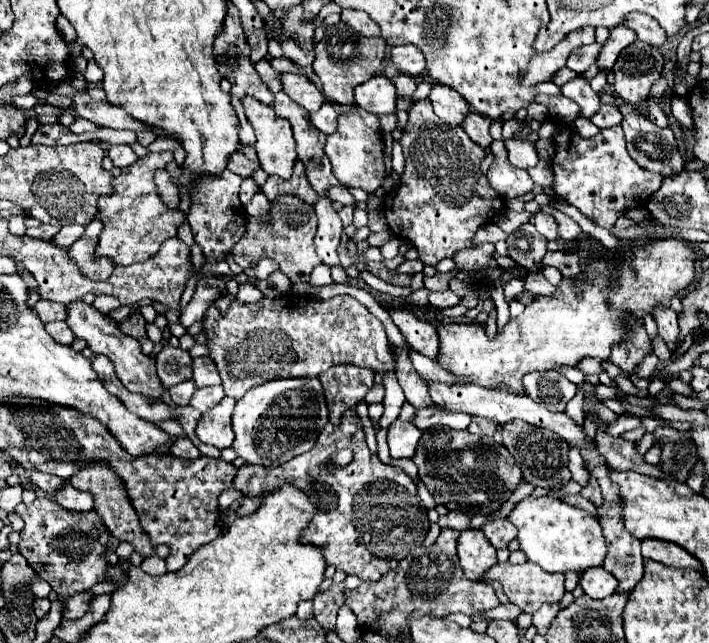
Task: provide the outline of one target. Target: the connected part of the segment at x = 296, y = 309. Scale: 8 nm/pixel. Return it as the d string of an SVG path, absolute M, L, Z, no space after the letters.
M280 296L280 298L262 298L256 304L236 304L230 306L226 314L220 314L212 304L204 316L204 330L208 332L210 358L216 362L222 376L222 386L226 396L240 400L250 388L278 380L278 378L300 378L300 376L318 376L332 366L352 364L368 366L378 372L394 370L396 360L388 348L388 338L382 322L372 316L360 302L350 296L334 296L330 300L304 300L302 296Z

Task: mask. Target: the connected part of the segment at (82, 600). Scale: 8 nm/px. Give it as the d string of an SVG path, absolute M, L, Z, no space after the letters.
M80 592L76 596L70 596L64 602L64 618L70 618L70 620L82 618L88 612L88 600L90 598L92 598L92 594L88 594L88 592Z

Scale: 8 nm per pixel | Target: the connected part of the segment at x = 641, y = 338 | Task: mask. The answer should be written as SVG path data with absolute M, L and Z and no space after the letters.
M636 328L636 336L632 336L632 340L628 340L628 344L618 344L612 350L610 362L614 366L618 366L626 376L636 376L634 368L640 366L640 362L652 352L654 350L652 350L652 344L650 344L646 330Z

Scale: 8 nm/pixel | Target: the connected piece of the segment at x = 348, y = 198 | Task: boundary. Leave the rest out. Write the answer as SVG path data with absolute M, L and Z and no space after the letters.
M340 186L332 188L332 192L328 192L328 194L330 194L330 200L336 200L336 202L340 202L340 204L346 204L346 206L356 206L356 200L354 200L354 196L352 196L348 190L340 188Z

